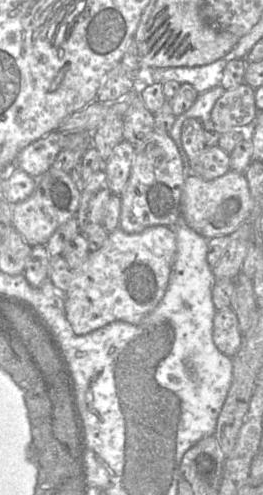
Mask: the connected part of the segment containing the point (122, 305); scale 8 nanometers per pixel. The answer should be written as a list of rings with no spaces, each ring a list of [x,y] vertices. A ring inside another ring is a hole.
[[[156,225],[129,234],[118,228],[97,251],[90,251],[84,264],[73,269],[73,278],[64,294],[65,312],[76,335],[85,335],[114,321],[139,324],[163,299],[176,255],[176,234],[172,227]]]

